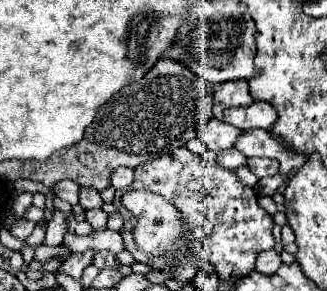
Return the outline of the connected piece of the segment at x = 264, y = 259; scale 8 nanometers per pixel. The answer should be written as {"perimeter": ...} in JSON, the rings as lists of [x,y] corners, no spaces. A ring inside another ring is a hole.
{"perimeter":[[[269,249],[269,251],[261,251],[259,257],[257,257],[257,271],[261,273],[275,273],[277,269],[281,267],[281,257],[275,249]]]}

